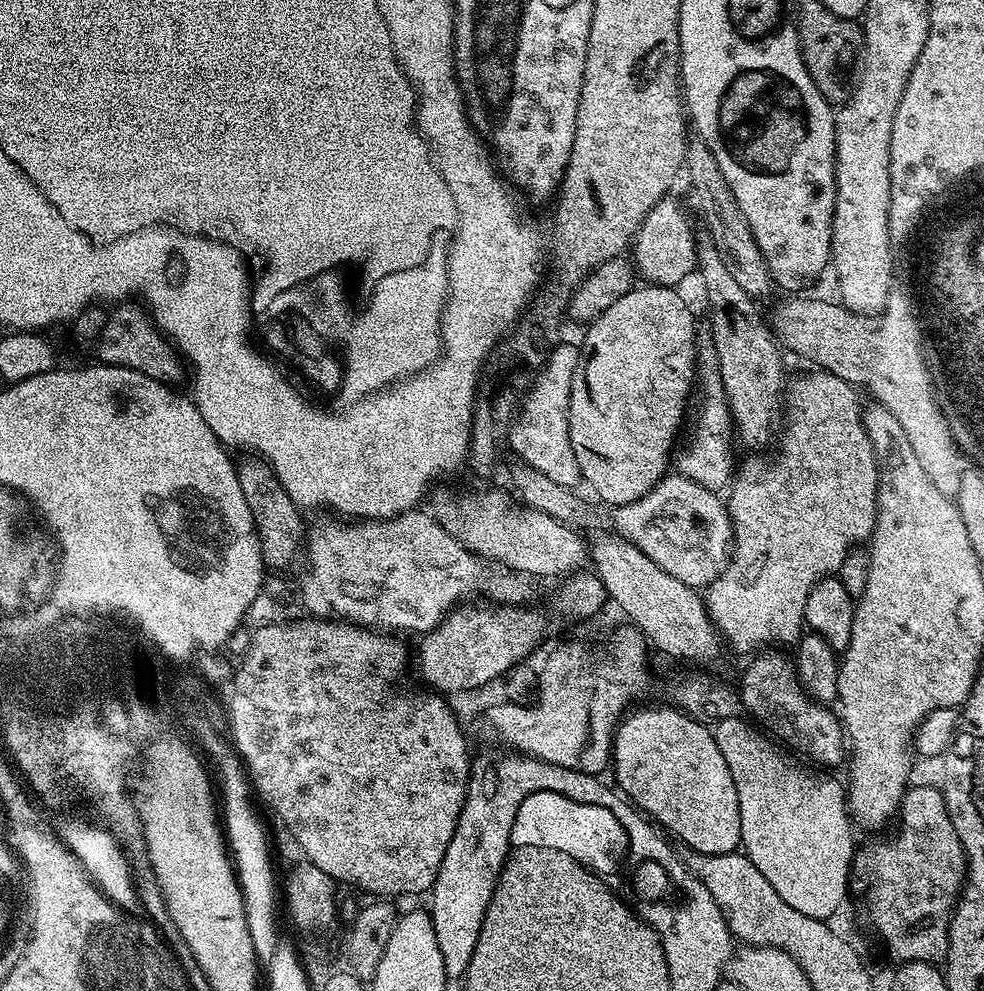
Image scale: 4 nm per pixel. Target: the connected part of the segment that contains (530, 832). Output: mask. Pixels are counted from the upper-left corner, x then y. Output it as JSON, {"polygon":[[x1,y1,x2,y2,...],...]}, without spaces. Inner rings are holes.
{"polygon":[[536,791,520,804,512,823,510,842,518,847,544,846,567,852,600,876,607,876,623,863,629,846,624,824,610,810,580,803,567,793,556,791]]}

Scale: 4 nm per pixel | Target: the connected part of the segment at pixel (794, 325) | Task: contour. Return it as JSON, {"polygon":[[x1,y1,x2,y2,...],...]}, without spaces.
{"polygon":[[901,296,890,298,883,312,875,318,869,318,860,315,859,312,852,312,839,302,831,304,828,300,800,299,804,298,788,298,785,304,780,304,773,310,770,327,777,341,787,351,789,348,794,355,809,360,812,363,809,365,834,374,847,384,859,386,865,393,868,391,875,403,888,408,890,414,894,414,894,418,902,422,902,430,906,430,906,438,910,438,910,446,914,446,914,454,918,454,918,462,922,462,922,470,926,470,930,482,934,482,934,486,938,486,938,490,942,490,944,496,956,498,966,464,936,401,936,391,932,388,932,375,928,373,926,352,922,347,922,328,914,311,913,300]]}

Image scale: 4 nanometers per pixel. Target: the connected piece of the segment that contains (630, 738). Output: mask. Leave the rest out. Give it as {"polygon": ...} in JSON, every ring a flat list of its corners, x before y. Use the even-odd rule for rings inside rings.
{"polygon":[[673,706,673,708,644,708,641,712,631,712,632,711,629,711,627,715,621,719,620,723,616,725,612,742,610,764,611,767,616,767,615,787,619,789,644,816,655,821,665,833,673,832,673,834,681,840,681,845,683,845,684,848,692,848,694,851,701,852,702,854,726,854,727,852,737,851,737,849,741,847,738,793,735,789,730,769,726,764,726,759,723,758,721,751,718,750,718,743,716,743,713,736,713,729,709,727,705,721,694,719,694,717,689,716,687,712,676,706]]}

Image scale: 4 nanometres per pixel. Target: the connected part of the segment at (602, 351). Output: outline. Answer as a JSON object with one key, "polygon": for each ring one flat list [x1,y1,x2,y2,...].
{"polygon":[[645,285,644,288,635,287,618,298,614,306,602,310,598,318,594,318,587,325,584,341,579,341,580,361,576,373,572,375,572,389,570,390,570,406,568,407,568,429,570,430,570,446,574,450,574,458,580,467,583,483,589,484,597,492,599,499,607,505,620,505,637,502,650,489,655,487,669,471,668,459,672,456,672,447,676,444,676,435,680,432,680,423,684,420,684,407,688,404,688,395,694,390,697,379,696,332,698,320,692,317,688,304,679,296,677,289,667,285]]}

